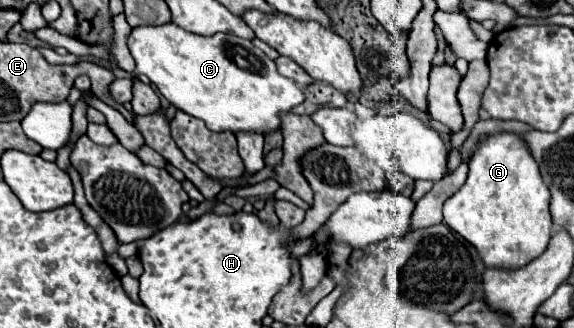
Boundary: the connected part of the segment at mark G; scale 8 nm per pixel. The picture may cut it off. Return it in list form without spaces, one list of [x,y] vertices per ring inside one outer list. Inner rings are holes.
[[[496,132],[488,134],[478,142],[478,148],[468,160],[468,178],[464,186],[446,200],[444,204],[444,222],[476,246],[480,258],[486,266],[504,266],[520,268],[528,260],[540,256],[552,236],[550,220],[550,190],[546,188],[538,162],[530,156],[526,142],[520,134],[514,132]]]

